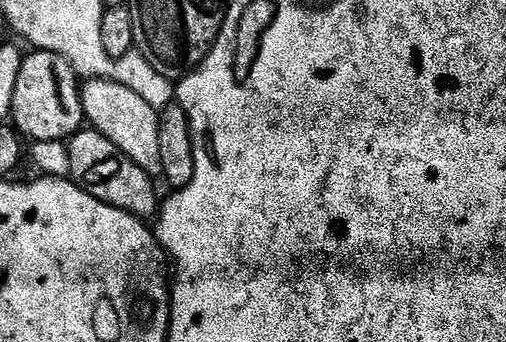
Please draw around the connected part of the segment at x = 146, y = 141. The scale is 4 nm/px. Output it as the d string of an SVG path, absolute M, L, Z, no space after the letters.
M109 79L87 80L83 84L82 94L84 114L91 130L114 141L114 145L118 145L118 149L122 149L122 153L126 153L126 157L130 157L130 161L138 165L138 169L146 169L146 173L153 177L162 176L162 152L158 146L158 112L146 105L146 101L142 101L142 97L134 93L134 89L126 89L126 85Z

